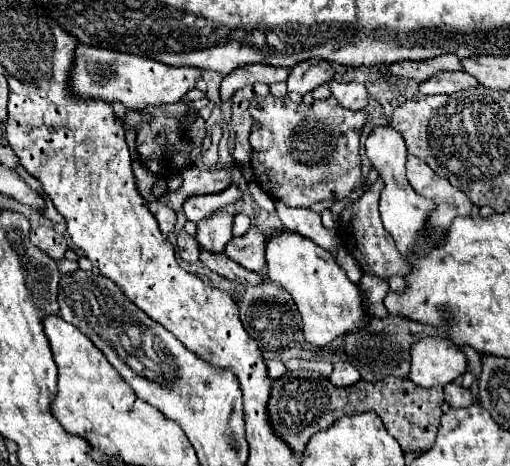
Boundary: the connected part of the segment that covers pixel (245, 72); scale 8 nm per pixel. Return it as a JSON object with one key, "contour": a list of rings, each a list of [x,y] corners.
{"contour":[[[248,64],[240,69],[234,69],[230,75],[224,77],[222,87],[220,87],[220,95],[222,99],[232,97],[238,89],[246,87],[246,85],[254,85],[254,83],[278,83],[278,81],[286,81],[290,75],[290,69],[280,69],[280,67],[272,67],[272,65],[264,64]]]}

